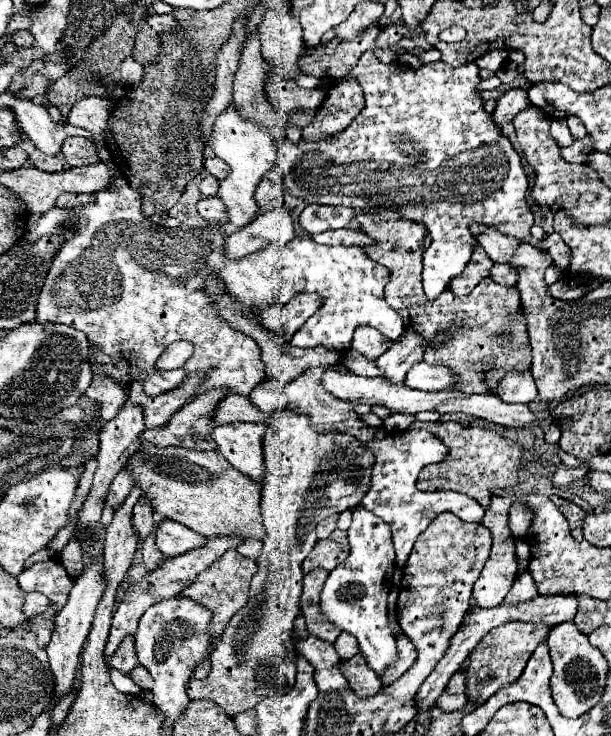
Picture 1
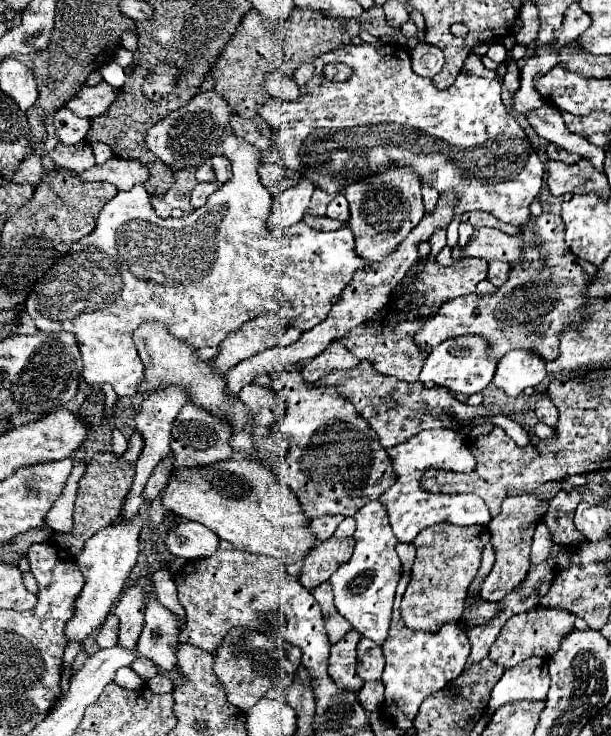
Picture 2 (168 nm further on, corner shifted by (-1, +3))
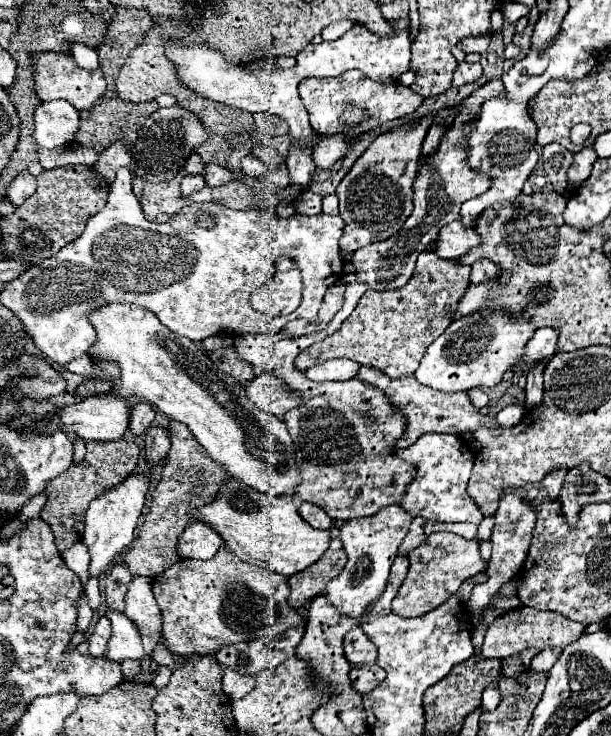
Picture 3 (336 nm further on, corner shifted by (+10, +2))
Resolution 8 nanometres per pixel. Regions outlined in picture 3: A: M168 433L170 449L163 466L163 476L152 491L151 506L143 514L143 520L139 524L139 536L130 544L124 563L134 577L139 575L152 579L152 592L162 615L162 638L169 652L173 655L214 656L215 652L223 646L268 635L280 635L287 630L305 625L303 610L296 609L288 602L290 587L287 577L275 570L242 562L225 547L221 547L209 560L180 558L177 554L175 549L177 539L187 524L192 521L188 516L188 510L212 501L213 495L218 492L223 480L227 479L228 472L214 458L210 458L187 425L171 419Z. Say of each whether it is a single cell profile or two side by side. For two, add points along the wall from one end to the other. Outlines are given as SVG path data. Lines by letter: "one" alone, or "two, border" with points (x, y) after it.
A: two, border (180, 560), (175, 561), (152, 579)

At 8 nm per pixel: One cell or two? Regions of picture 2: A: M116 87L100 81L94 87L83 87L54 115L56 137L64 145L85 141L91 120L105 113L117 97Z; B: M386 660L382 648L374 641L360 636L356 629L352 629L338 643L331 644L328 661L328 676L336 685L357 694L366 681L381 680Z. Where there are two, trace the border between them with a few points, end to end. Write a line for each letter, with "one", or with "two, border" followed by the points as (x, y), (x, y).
A: two, border (65, 107), (69, 108), (77, 116), (83, 116), (90, 120)
B: two, border (361, 636), (356, 645), (356, 673), (365, 681)

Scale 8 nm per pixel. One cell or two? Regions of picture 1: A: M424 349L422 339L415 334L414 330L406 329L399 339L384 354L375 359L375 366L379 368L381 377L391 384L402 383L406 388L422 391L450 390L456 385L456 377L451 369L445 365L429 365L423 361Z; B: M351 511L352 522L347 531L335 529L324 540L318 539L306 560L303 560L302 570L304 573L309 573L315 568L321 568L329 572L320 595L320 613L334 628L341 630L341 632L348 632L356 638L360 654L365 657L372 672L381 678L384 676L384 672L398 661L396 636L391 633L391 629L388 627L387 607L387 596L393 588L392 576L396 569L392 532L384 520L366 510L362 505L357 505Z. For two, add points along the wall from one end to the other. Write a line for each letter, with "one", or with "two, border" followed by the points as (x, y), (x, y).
A: two, border (422, 361), (416, 362), (406, 372), (402, 383)
B: two, border (346, 531), (349, 545), (348, 555), (329, 572)

